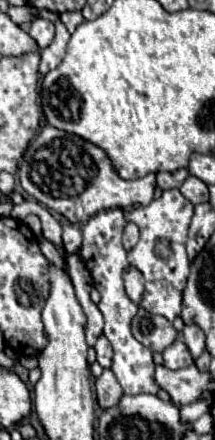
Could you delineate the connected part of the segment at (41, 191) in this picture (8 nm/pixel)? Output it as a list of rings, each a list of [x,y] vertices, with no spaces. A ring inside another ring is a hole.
[[[43,126],[37,138],[25,150],[19,166],[19,182],[31,198],[49,210],[59,212],[71,224],[85,224],[101,210],[129,208],[135,202],[149,204],[155,190],[155,174],[147,174],[139,180],[121,180],[101,148],[53,126]]]

